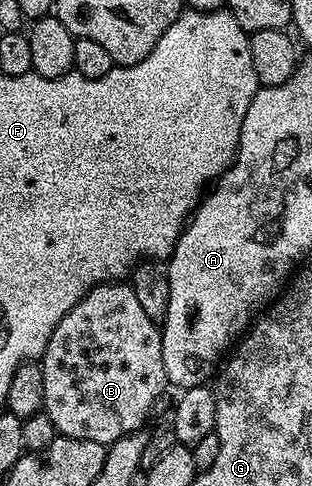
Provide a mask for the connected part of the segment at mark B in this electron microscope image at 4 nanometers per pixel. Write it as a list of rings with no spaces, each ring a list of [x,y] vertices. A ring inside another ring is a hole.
[[[130,284],[94,285],[53,327],[49,343],[41,358],[45,379],[42,412],[53,419],[56,434],[73,439],[93,439],[93,443],[110,446],[117,439],[144,428],[155,400],[168,388],[165,363],[161,359],[163,335],[160,326],[141,307]]]

